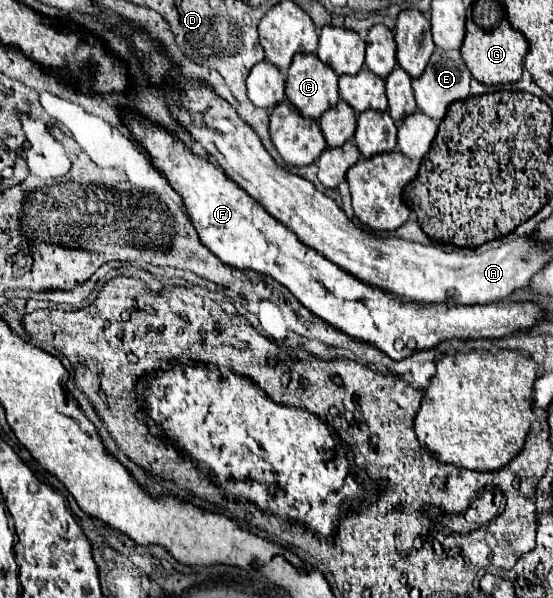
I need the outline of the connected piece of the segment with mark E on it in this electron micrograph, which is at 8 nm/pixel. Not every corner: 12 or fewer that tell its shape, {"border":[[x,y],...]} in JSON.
{"border":[[435,49],[413,79],[417,107],[441,121],[467,99],[471,73],[459,51]]}

